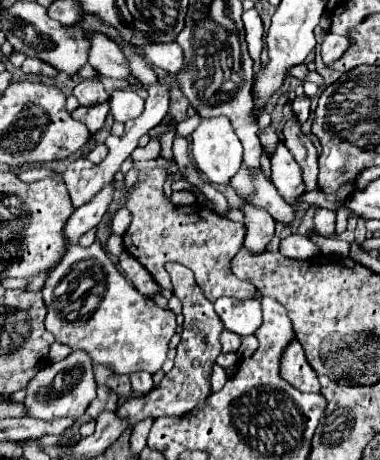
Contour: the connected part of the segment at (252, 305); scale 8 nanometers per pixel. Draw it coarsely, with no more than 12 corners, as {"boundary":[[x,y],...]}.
{"boundary":[[218,298],[226,330],[246,336],[262,324],[256,298]]}

